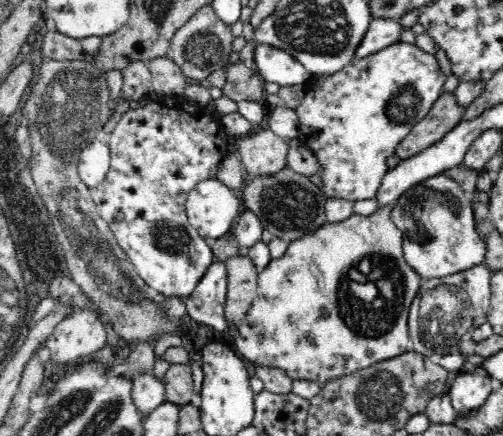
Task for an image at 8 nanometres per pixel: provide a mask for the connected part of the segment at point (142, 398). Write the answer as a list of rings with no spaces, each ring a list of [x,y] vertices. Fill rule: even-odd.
[[[142,371],[132,380],[131,396],[142,419],[148,418],[156,407],[166,402],[165,385],[152,371]]]

